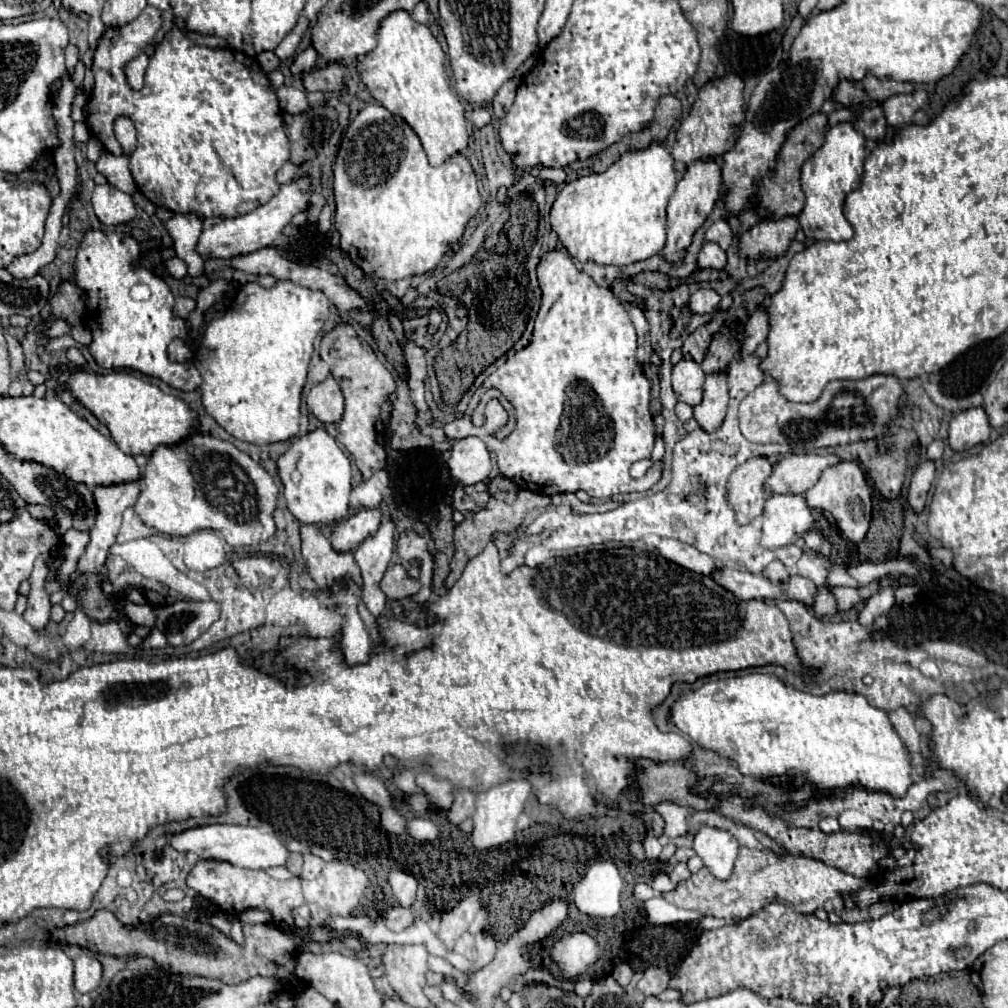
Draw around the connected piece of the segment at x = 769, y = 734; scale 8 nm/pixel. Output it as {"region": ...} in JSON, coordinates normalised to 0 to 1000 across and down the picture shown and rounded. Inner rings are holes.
{"region":[[[748,668],[706,676],[692,686],[681,688],[667,701],[667,715],[692,739],[726,753],[736,767],[762,771],[776,779],[796,779],[800,775],[810,777],[815,783],[855,779],[859,783],[881,785],[889,791],[897,791],[899,783],[909,773],[905,749],[889,729],[881,707],[861,699],[861,695],[851,688],[823,688],[817,691],[808,691],[804,688],[780,682],[766,670]]]}

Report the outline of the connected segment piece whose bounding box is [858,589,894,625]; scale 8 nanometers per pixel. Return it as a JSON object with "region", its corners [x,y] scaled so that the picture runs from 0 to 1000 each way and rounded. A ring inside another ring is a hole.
{"region":[[[877,584],[877,586],[873,586],[871,590],[867,590],[867,592],[863,592],[859,596],[859,602],[853,606],[851,616],[855,620],[865,620],[871,612],[881,610],[885,600],[887,600],[887,586],[885,584]]]}

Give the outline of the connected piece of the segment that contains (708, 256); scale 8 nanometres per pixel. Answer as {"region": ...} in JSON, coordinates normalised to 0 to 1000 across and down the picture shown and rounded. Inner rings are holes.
{"region":[[[700,241],[692,251],[692,265],[694,267],[718,267],[720,265],[720,251],[710,241]]]}

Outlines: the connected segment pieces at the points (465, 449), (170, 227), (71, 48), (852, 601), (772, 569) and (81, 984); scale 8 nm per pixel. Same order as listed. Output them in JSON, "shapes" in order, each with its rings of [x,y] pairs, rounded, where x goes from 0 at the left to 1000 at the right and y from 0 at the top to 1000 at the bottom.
{"shapes":[[[[474,434],[452,436],[446,445],[444,465],[456,481],[470,481],[482,477],[488,467],[488,457],[480,438]]],[[[188,209],[188,211],[173,211],[167,219],[163,219],[163,227],[169,231],[173,239],[175,253],[185,259],[187,273],[198,273],[200,271],[200,255],[194,249],[196,235],[200,231],[200,217]]],[[[67,45],[67,47],[65,47],[65,70],[69,72],[69,76],[73,74],[73,66],[75,66],[77,61],[79,61],[77,47],[75,47],[75,45]]],[[[823,582],[823,588],[829,592],[831,606],[841,606],[847,600],[855,598],[855,594],[851,594],[849,584],[843,584],[843,582]]],[[[773,555],[764,557],[762,562],[757,564],[756,570],[766,576],[780,576],[781,574],[779,561]]],[[[79,947],[73,951],[73,979],[77,985],[89,985],[93,983],[101,973],[101,957],[91,947]]]]}

